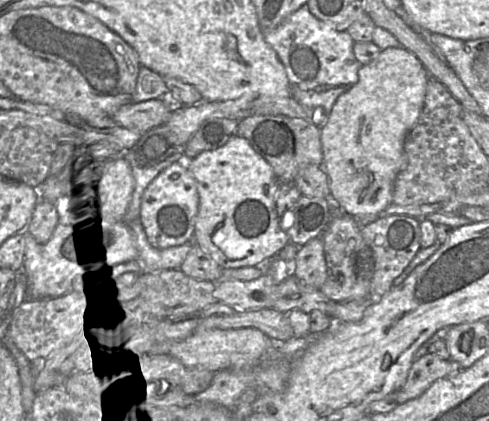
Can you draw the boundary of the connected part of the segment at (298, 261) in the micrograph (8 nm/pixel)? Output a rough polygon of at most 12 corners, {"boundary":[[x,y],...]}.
{"boundary":[[324,245],[299,247],[294,276],[319,290],[327,279]]}

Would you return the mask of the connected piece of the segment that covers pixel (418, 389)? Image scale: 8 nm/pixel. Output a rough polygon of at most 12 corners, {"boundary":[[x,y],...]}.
{"boundary":[[433,353],[415,359],[397,404],[422,395],[447,376],[450,361]]}

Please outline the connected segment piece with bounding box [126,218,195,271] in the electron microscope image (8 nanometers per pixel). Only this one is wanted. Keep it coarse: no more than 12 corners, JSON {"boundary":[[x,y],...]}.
{"boundary":[[139,218],[126,224],[135,238],[145,271],[180,269],[191,242],[157,249]]}

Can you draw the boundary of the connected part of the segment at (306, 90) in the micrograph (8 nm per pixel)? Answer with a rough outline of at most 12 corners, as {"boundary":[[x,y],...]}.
{"boundary":[[307,4],[263,38],[325,120],[358,82],[354,40]]}

